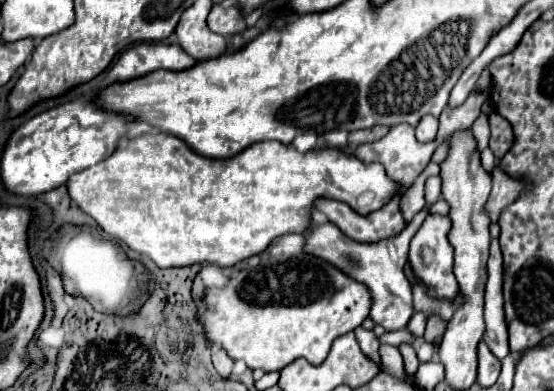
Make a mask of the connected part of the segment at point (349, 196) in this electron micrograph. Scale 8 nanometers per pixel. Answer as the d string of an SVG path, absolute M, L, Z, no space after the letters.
M145 133L127 139L115 149L113 157L97 163L95 169L71 175L67 181L67 193L81 211L89 213L107 235L123 241L137 253L149 255L157 267L185 267L193 263L231 267L241 259L261 253L279 235L303 233L309 227L309 219L301 215L301 209L313 207L317 197L343 201L357 213L369 215L381 209L395 189L397 185L385 175L379 163L363 165L359 159L347 157L331 147L299 153L291 145L261 141L233 157L209 159L189 149L179 137L167 133Z

